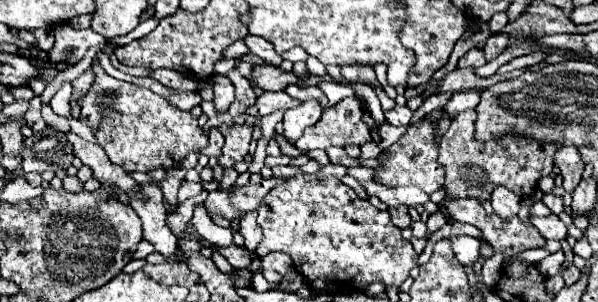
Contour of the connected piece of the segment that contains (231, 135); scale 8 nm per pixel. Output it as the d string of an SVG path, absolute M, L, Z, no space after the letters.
M245 122L245 124L233 124L233 126L219 126L219 132L225 138L223 156L219 158L219 164L225 168L231 168L235 162L241 162L247 156L253 128L251 128L251 122Z

